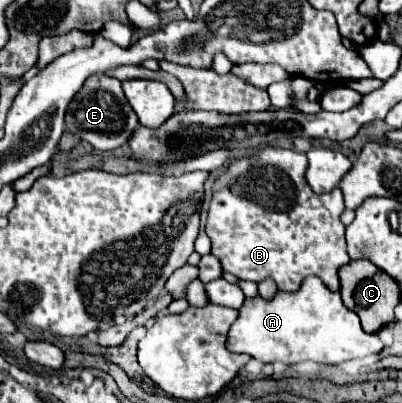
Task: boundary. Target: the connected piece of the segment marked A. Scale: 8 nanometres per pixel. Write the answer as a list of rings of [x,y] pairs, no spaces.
[[[309,276],[299,292],[279,292],[273,302],[261,296],[245,300],[239,310],[239,318],[229,330],[227,348],[231,352],[245,352],[261,362],[285,362],[295,364],[303,360],[339,364],[353,358],[379,352],[383,342],[377,334],[363,332],[357,314],[347,310],[339,292],[331,292],[319,278]]]

